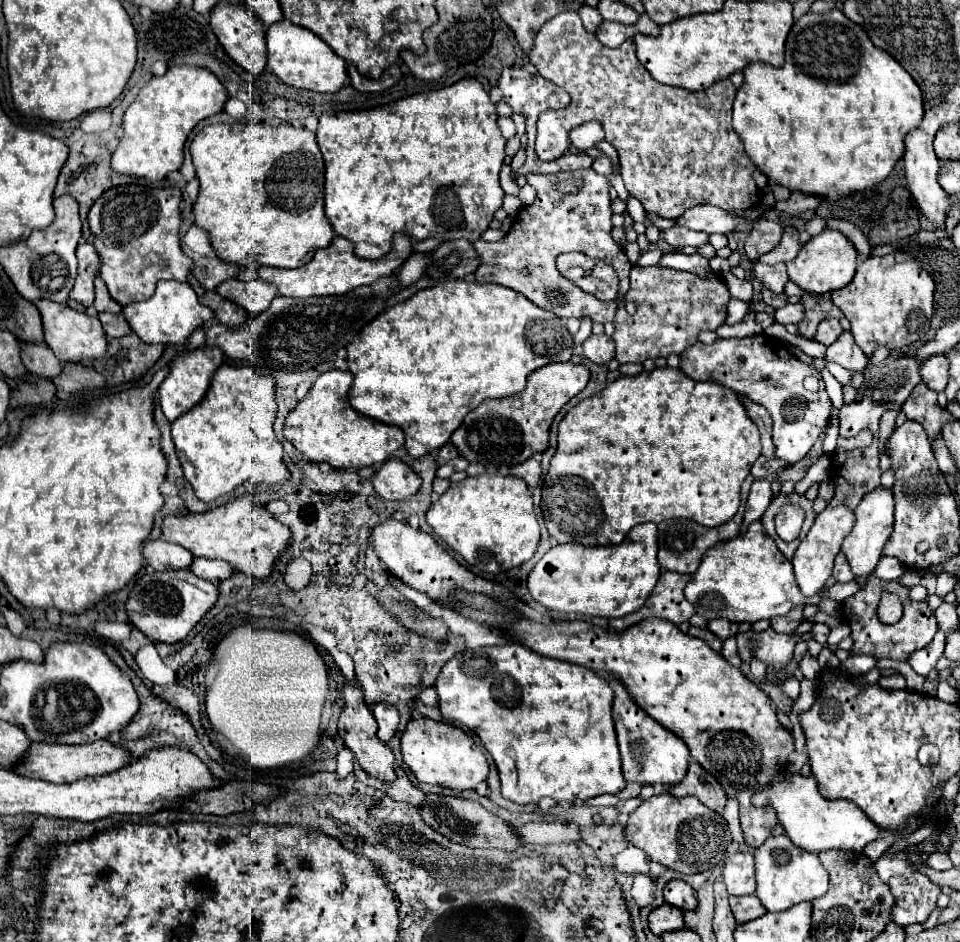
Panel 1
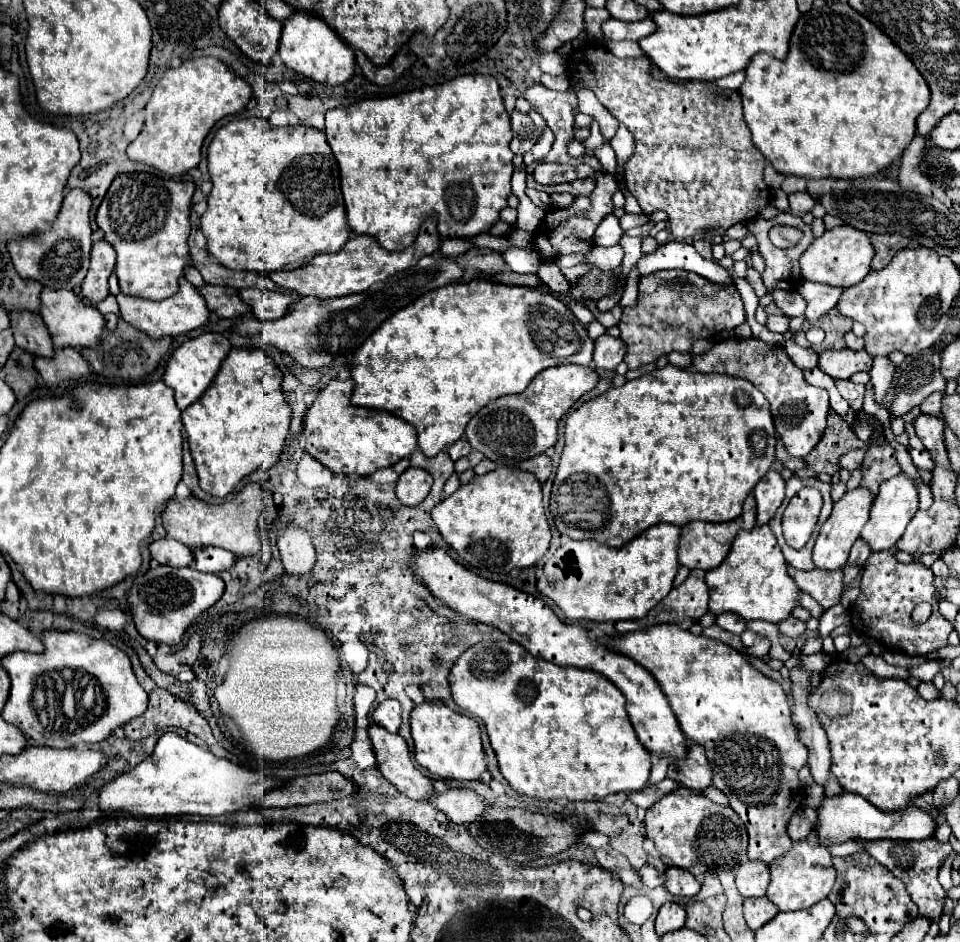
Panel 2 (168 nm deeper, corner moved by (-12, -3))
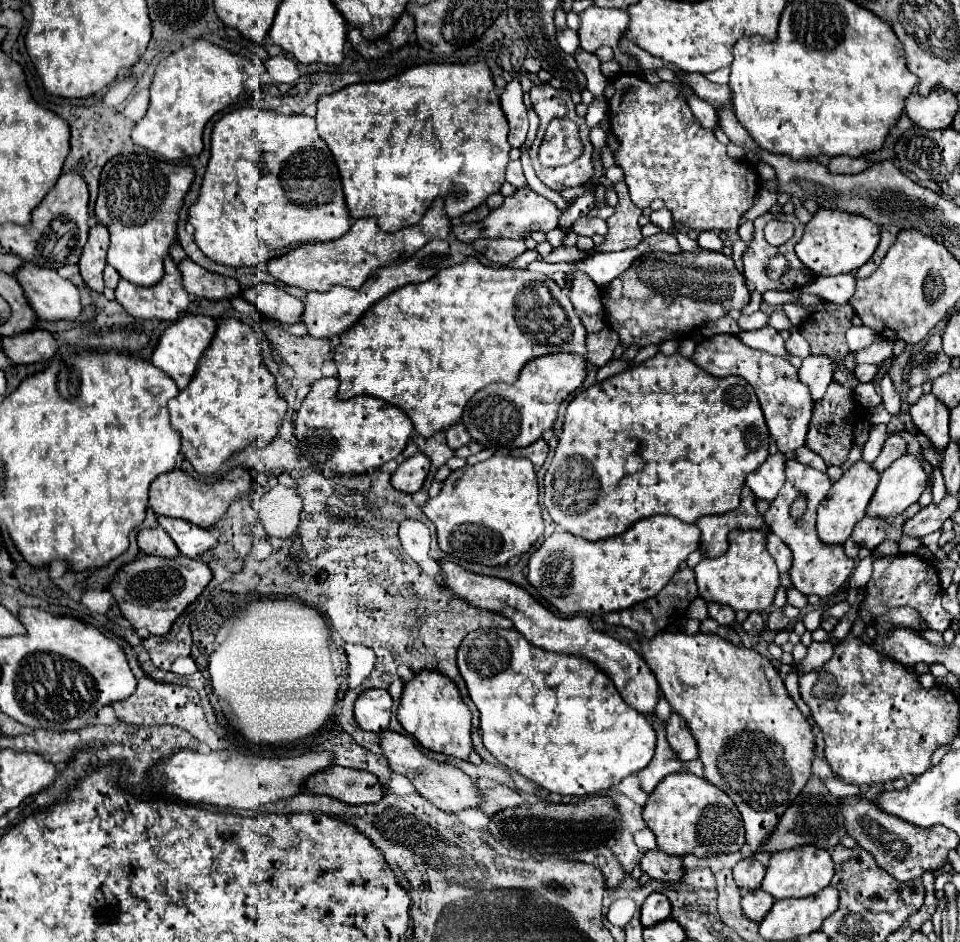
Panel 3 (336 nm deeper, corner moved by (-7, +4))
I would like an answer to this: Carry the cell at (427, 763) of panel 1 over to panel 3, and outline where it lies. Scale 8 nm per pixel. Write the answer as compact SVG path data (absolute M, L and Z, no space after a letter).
M421 670L403 686L401 704L397 708L397 720L423 748L437 754L455 756L461 760L469 758L471 744L471 710L463 702L459 688L447 676L435 670Z

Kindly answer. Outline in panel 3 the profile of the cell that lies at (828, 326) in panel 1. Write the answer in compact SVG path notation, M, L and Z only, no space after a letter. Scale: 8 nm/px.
M851 326L847 330L847 344L853 352L867 348L875 338L877 338L875 332L871 332L871 328L867 326Z

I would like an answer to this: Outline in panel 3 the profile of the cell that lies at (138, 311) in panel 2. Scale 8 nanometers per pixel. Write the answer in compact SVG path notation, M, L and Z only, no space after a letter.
M171 256L165 258L165 274L163 278L159 280L159 284L153 284L153 286L147 286L147 288L141 288L137 284L131 284L127 280L121 280L119 286L115 288L115 300L135 318L157 318L157 320L167 320L167 322L173 322L179 318L179 314L183 310L187 310L187 306L191 304L189 300L189 294L185 292L185 288L181 286L181 274L177 270L177 264L171 260Z

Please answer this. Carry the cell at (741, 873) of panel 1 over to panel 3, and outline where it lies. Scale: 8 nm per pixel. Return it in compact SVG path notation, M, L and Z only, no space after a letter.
M745 858L733 866L733 878L743 890L757 890L763 882L765 866L755 858Z

